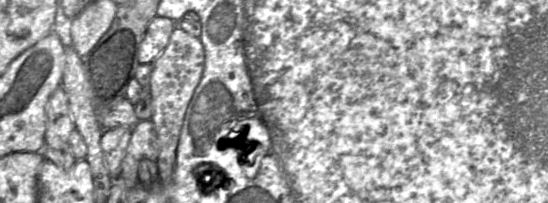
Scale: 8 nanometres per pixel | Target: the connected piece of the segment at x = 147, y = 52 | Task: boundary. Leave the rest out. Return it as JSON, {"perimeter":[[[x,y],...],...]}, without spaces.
{"perimeter":[[[160,16],[153,18],[139,46],[140,64],[152,64],[162,54],[175,27],[175,21],[169,18]]]}

